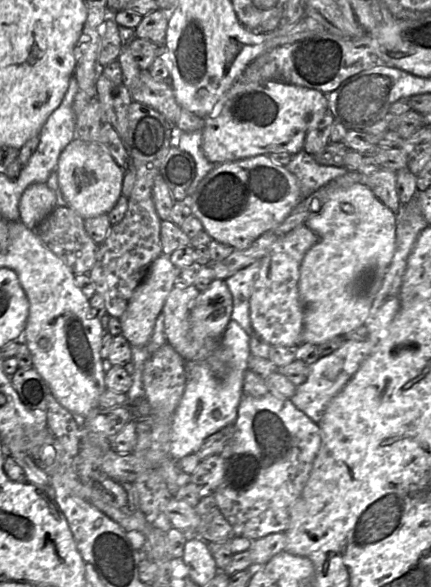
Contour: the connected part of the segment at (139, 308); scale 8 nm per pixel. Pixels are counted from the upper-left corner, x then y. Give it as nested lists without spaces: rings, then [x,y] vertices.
[[[161,254],[152,262],[145,278],[135,289],[125,312],[120,317],[121,335],[131,346],[143,346],[150,341],[156,319],[162,312],[168,294],[175,287],[175,274],[176,267],[169,256]]]

